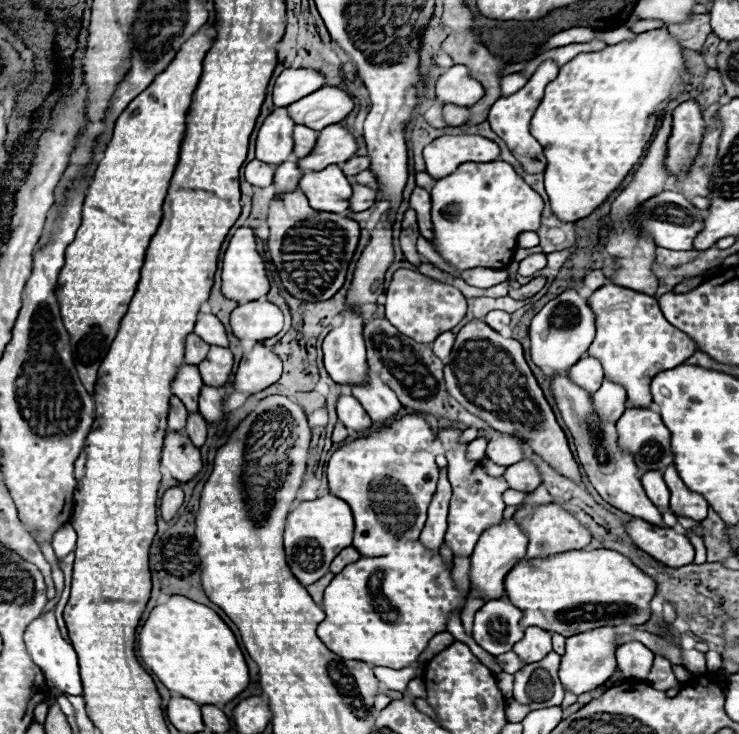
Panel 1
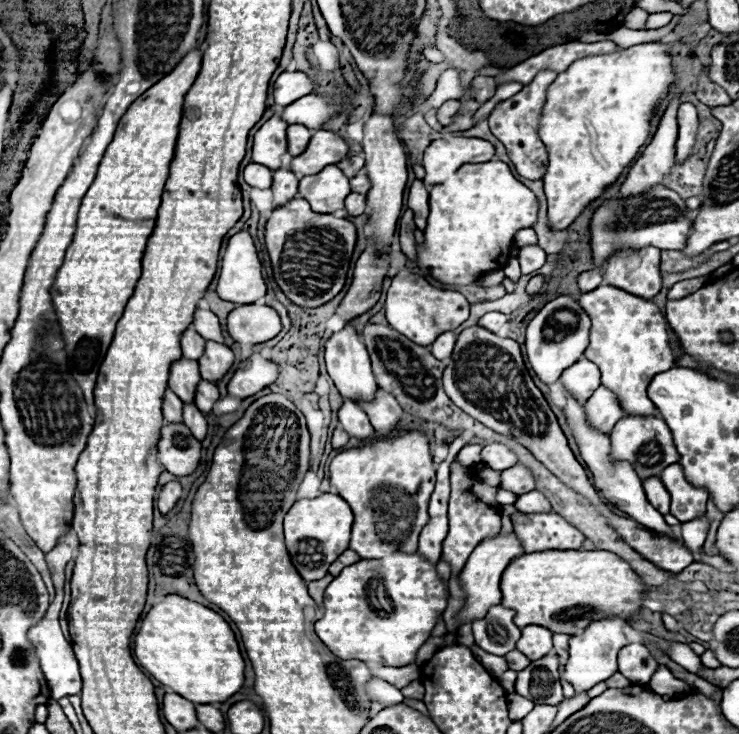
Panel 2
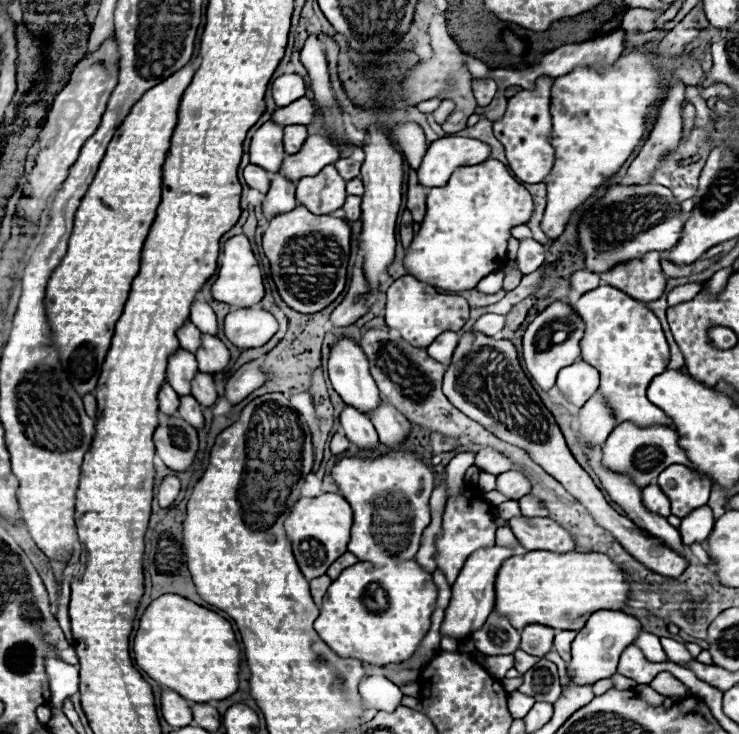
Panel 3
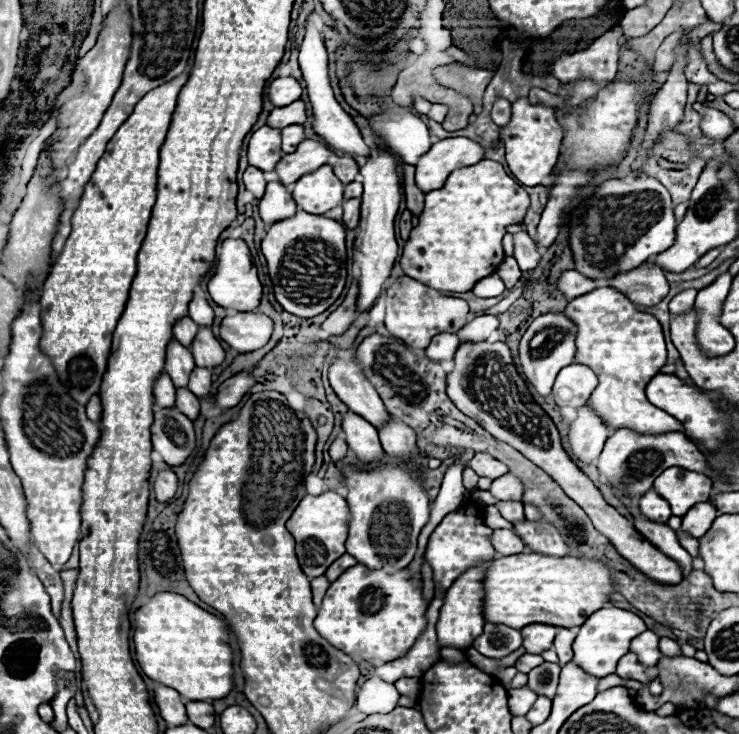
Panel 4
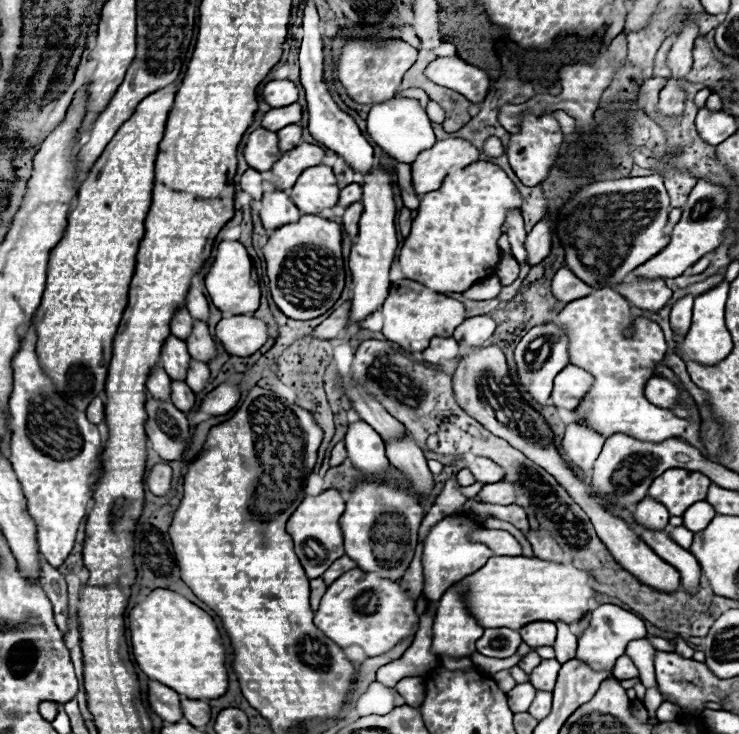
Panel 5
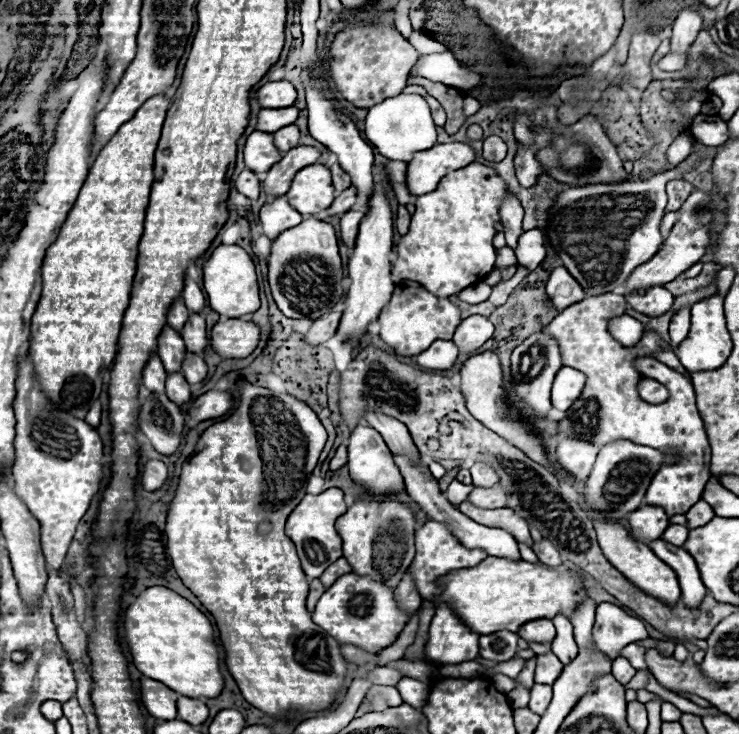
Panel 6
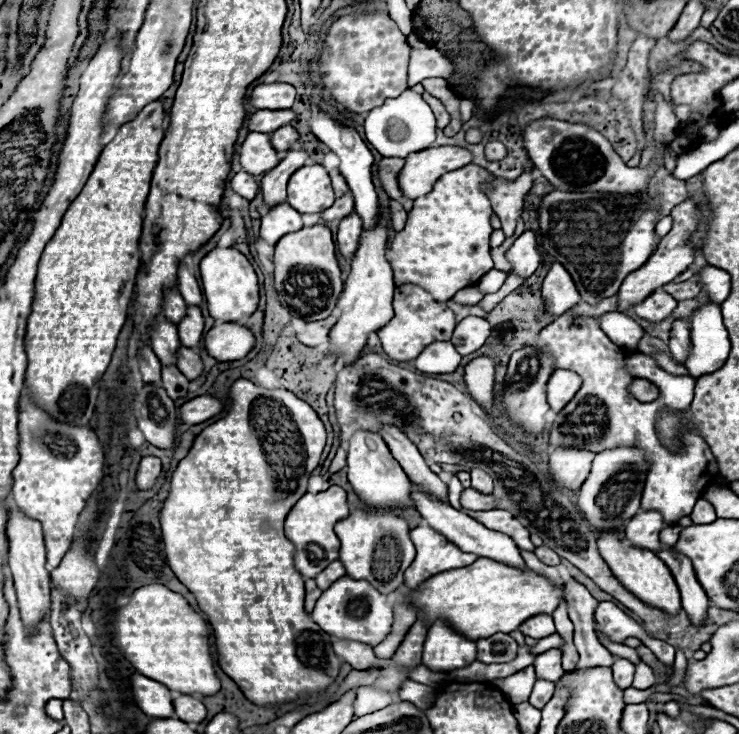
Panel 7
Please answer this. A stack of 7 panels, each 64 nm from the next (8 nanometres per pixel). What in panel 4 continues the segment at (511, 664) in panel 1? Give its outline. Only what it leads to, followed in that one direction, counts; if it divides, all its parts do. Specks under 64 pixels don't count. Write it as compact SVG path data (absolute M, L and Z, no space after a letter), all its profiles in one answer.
M525 653L518 658L515 667L520 672L524 672L524 674L526 674L526 672L530 672L530 670L532 670L536 664L540 664L540 662L542 662L542 658L540 658L538 654Z

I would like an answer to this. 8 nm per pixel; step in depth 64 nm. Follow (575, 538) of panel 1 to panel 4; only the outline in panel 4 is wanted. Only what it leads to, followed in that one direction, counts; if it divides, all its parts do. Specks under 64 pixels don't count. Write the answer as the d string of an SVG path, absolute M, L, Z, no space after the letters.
M522 520L522 522L512 522L514 532L524 540L524 544L532 552L548 554L548 556L566 556L568 554L568 544L564 542L562 534L544 520Z

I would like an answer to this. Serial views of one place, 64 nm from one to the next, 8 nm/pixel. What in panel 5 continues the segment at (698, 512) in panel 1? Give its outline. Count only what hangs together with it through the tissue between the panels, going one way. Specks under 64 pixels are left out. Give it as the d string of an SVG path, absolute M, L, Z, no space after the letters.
M668 469L654 480L648 494L654 500L660 500L672 516L682 516L694 502L706 500L708 486L710 480L700 472Z

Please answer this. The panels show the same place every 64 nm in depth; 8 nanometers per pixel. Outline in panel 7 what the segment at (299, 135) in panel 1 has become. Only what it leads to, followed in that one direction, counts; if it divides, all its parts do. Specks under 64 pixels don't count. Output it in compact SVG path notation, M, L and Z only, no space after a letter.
M284 126L284 128L278 128L276 132L272 132L272 146L278 150L278 152L286 152L290 150L290 146L298 140L298 132L292 128L292 126Z

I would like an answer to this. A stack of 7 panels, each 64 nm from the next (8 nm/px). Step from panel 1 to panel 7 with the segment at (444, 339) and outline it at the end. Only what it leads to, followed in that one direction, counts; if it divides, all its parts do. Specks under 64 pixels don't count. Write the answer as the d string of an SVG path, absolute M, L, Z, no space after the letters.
M436 340L420 352L414 366L424 374L448 374L458 368L460 360L462 356L456 352L452 342Z

